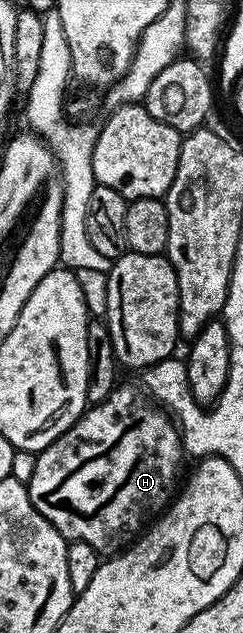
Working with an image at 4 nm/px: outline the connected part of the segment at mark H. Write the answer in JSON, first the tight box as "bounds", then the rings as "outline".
{"bounds":[28,385,184,552],"outline":[[[115,385],[114,390],[103,402],[93,403],[78,421],[73,422],[52,444],[48,444],[48,448],[37,451],[36,472],[32,472],[32,480],[28,484],[32,504],[36,508],[36,512],[40,512],[40,516],[44,516],[44,520],[51,522],[60,531],[63,538],[70,542],[83,542],[99,552],[105,552],[105,550],[110,550],[106,552],[121,551],[131,539],[141,534],[143,529],[149,526],[170,505],[176,491],[179,489],[180,479],[183,477],[182,458],[184,459],[184,451],[182,449],[182,435],[178,433],[174,419],[166,413],[163,407],[151,401],[137,385],[135,385],[136,387],[122,385]]]}

